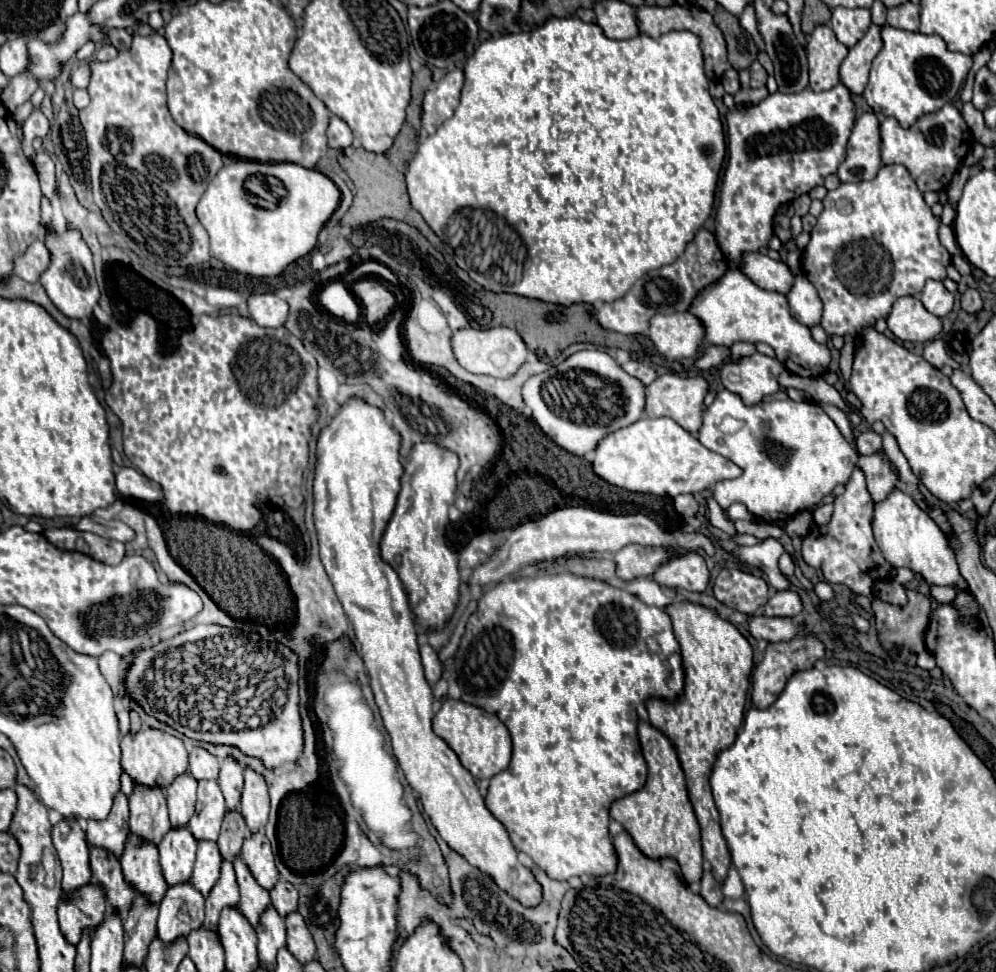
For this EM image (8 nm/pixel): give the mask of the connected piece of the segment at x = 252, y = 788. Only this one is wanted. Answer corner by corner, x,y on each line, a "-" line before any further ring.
246,768
240,812
244,814
250,832
262,830
266,826
268,810
270,810
270,798
268,798
268,784
264,776
252,768

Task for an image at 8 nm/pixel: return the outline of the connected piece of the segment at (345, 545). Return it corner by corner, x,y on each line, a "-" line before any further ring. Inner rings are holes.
350,398
342,404
336,416
320,430
316,436
316,468
314,468
314,526
320,544
320,560
334,584
336,596
344,606
344,612
354,628
354,640
358,644
358,654
364,660
364,666
370,676
370,686
376,696
376,704
380,708
384,728
390,734
394,756
404,770
404,776
412,790
420,794
420,802
424,812
430,816
430,822
442,836
442,840
466,858
474,868
482,874
490,876
498,888
502,888
508,896
522,902
526,908
536,908
542,902
542,886
518,860
518,852
512,846
506,828
490,814
484,806
484,798
478,792
478,786
472,774
460,764
458,756
448,748
448,744
438,738
432,730
432,690
426,682
424,668
420,662
418,642
416,642
416,626
408,606
408,596
398,574
380,558
380,538
384,528
394,512
396,496
400,490
400,476
404,466
400,462
400,446
402,436
398,430
388,424
384,412
364,398

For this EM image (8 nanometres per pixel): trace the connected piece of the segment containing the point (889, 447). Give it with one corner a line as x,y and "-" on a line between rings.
884,432
884,434
882,434
882,442
884,442
884,452
886,452
886,456
896,464
896,468
898,468
900,476
904,478
904,482
908,482
908,490
904,490
904,492
908,492
908,494
924,508
924,502
920,502
920,498
916,498
916,494
912,494
912,490
918,490
918,478
912,474
912,470
910,470
906,458
904,458
904,454
902,454
900,448
898,448
896,438
894,438
890,432

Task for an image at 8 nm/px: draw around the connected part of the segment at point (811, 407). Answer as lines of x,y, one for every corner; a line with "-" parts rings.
730,390
718,392
712,406
706,408
703,415
703,423
698,432
698,440
712,452
722,454
724,458
730,458
734,464
738,464
744,472
742,476
734,480
724,480
714,486
714,498
722,508
728,508
734,502
742,502
756,518
762,522
770,520
788,520
790,514
802,512
806,508
816,506
826,494
834,490
836,484
846,484
856,462
858,454
856,450
844,440
832,418
822,410
816,402
794,402
790,398
786,400
772,400
772,402
760,402
754,406
746,406
742,398

